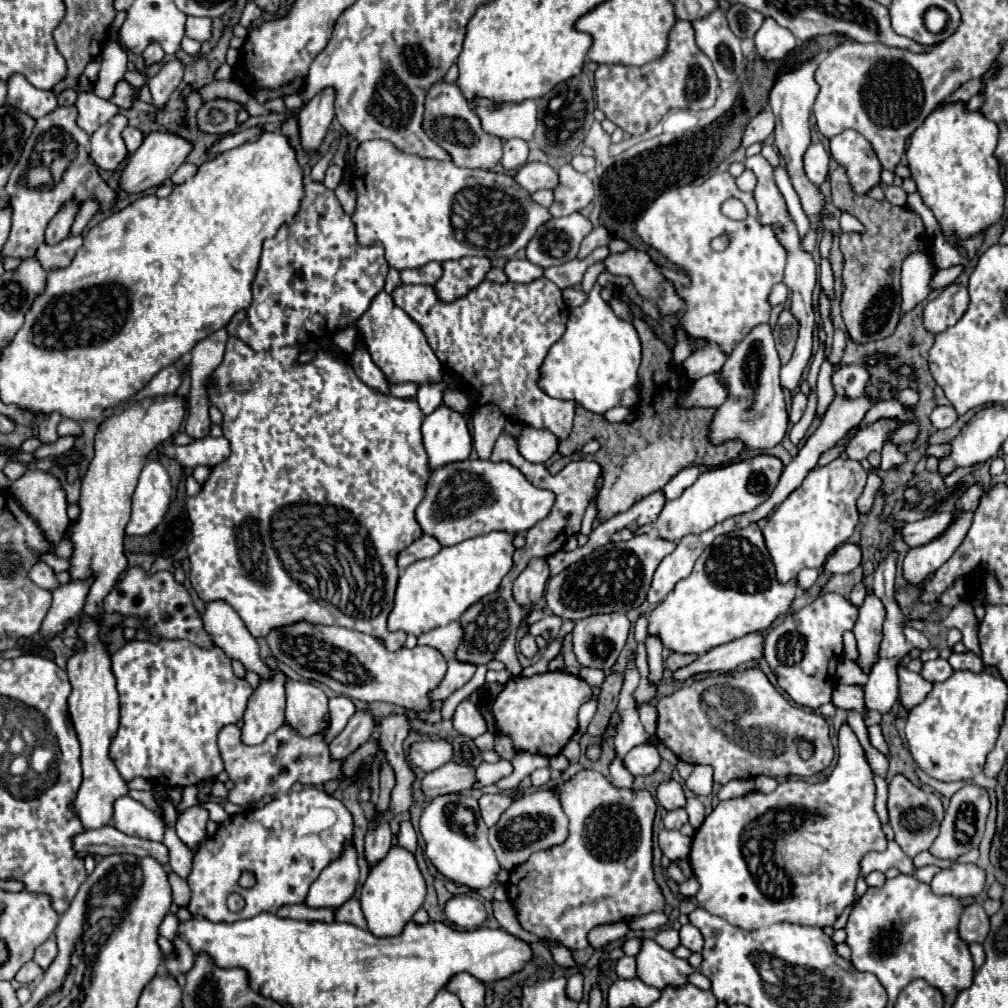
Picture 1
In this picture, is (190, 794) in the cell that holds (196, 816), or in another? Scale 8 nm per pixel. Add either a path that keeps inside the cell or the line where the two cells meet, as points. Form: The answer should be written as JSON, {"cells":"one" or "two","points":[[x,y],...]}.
{"cells":"two","points":[[178,814],[198,804]]}

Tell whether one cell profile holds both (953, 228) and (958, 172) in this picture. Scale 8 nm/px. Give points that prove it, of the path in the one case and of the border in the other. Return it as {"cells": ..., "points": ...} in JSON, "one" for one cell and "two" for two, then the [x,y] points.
{"cells":"one","points":[[946,201]]}

